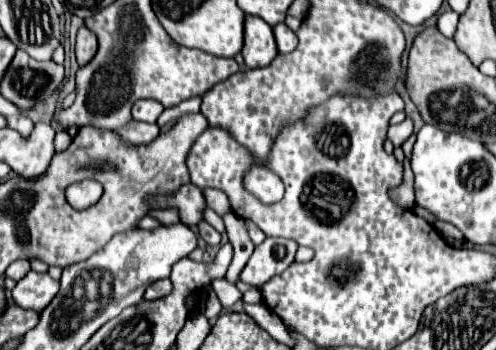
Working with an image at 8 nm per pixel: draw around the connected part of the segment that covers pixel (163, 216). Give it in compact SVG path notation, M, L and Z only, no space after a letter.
M168 208L162 211L151 210L148 212L148 215L156 218L164 225L175 224L180 222L179 214L175 208Z

